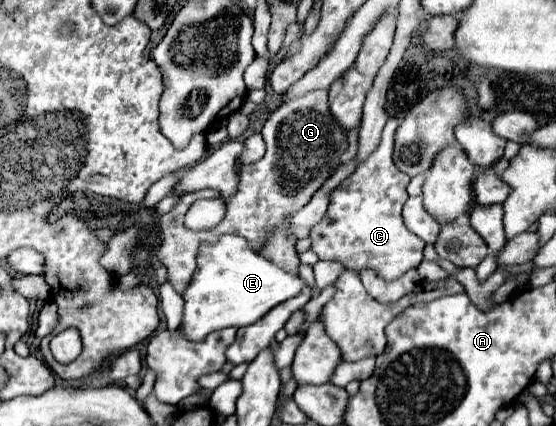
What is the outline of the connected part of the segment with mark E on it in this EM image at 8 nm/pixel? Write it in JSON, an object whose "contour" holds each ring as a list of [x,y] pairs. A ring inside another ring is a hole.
{"contour":[[[223,235],[213,245],[201,245],[197,271],[183,293],[185,315],[181,329],[191,341],[205,339],[211,331],[223,327],[245,327],[261,319],[275,305],[297,297],[307,283],[299,275],[283,271],[249,247],[243,237]]]}

